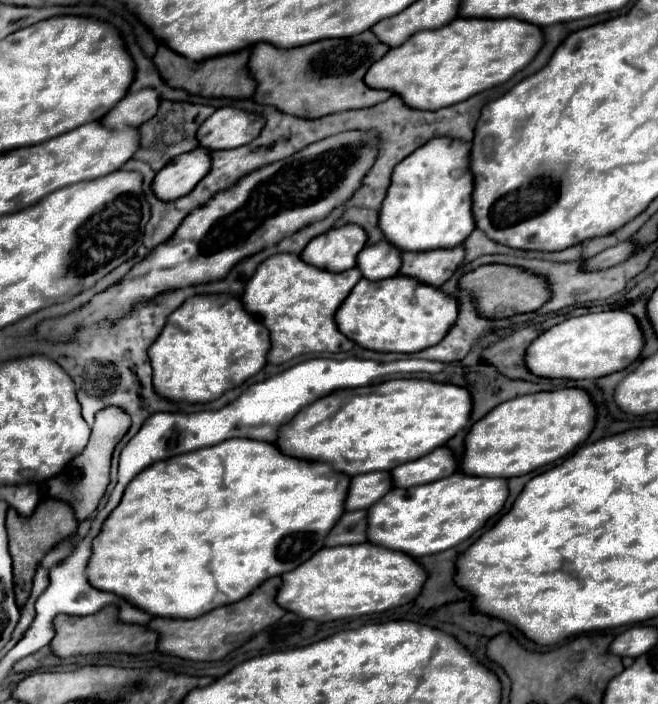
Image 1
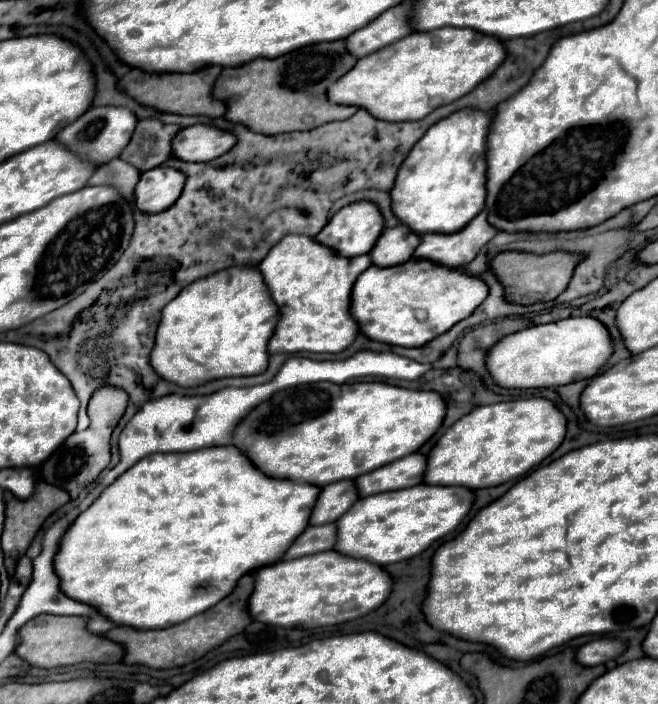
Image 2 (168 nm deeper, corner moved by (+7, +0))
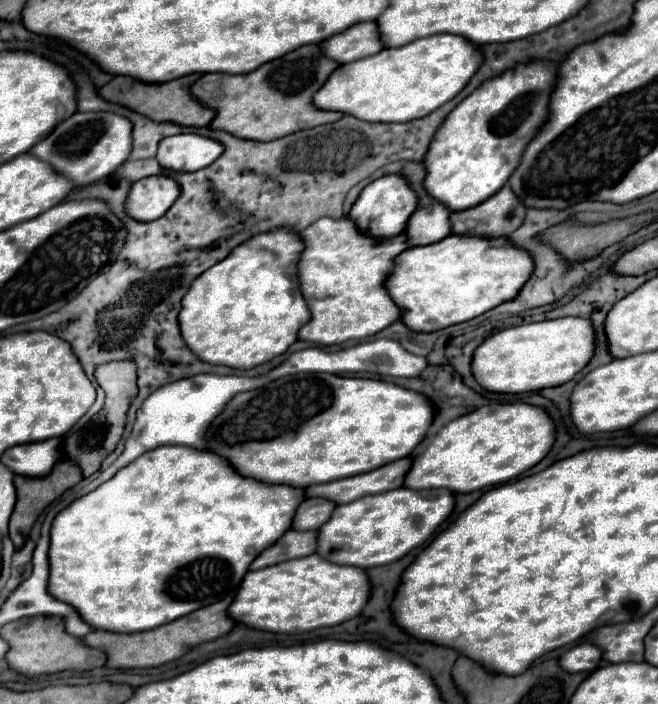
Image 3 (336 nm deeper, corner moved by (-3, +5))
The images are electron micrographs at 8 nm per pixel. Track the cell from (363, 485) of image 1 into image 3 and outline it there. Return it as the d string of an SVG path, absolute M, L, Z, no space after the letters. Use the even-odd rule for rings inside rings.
M304 499L300 507L296 509L296 515L292 519L294 531L316 531L320 525L324 525L336 505L328 499Z

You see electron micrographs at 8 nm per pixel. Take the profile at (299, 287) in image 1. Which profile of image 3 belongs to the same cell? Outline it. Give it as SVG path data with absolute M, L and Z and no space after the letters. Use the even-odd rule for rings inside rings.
M324 217L312 223L310 227L306 227L300 235L306 247L298 263L298 273L302 279L302 295L312 311L312 319L300 329L300 339L312 343L344 343L350 339L370 337L400 319L402 313L398 305L390 299L388 291L384 289L384 283L392 275L392 269L396 267L396 257L410 247L406 233L374 239L360 233L360 229L356 229L350 217L340 217L340 219Z

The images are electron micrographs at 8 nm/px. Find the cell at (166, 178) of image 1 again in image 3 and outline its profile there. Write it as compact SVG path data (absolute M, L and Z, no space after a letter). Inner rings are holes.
M156 175L156 177L140 179L132 183L128 191L128 197L124 203L126 215L140 223L154 221L172 207L178 195L180 195L180 187L170 177Z

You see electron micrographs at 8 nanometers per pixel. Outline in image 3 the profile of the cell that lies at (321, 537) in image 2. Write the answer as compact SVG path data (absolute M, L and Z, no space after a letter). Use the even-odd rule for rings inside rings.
M286 531L274 545L264 549L250 565L250 571L264 569L290 559L306 557L316 551L316 531Z

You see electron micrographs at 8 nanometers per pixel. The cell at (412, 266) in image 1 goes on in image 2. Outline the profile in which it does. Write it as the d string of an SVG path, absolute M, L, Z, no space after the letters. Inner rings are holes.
M480 212L466 228L454 236L422 236L420 246L414 250L414 258L430 260L446 268L462 268L474 260L476 252L498 230L486 222L486 212Z

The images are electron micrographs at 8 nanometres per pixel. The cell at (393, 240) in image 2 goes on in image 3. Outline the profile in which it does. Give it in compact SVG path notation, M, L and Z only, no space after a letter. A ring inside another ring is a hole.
M432 203L428 207L420 207L414 211L406 225L406 233L410 243L416 245L430 245L450 235L450 211L442 203Z

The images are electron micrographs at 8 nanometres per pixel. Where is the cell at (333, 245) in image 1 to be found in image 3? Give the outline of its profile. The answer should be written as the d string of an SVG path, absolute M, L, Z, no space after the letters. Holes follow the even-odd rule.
M384 175L376 181L372 181L370 185L366 185L366 189L360 193L358 201L354 203L350 217L354 219L358 229L368 231L368 235L372 235L372 237L392 237L406 229L406 221L416 211L416 207L418 207L418 195L408 185L406 177Z

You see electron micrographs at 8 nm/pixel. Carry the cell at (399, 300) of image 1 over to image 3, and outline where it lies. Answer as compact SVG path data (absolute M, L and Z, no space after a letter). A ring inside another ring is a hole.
M448 235L442 241L410 247L406 249L396 263L394 273L386 281L386 289L394 303L402 309L402 321L408 323L414 331L438 331L472 317L482 315L484 311L498 307L504 301L510 301L518 295L524 283L534 271L534 259L526 249L516 247L508 237L500 239L480 239L472 235Z

